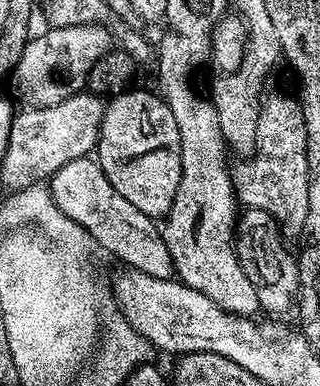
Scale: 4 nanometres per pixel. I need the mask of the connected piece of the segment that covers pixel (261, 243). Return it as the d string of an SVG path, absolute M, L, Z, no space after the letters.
M243 209L236 223L236 249L248 280L252 280L252 288L256 288L259 307L270 313L267 315L282 316L285 310L293 311L298 301L298 264L295 255L282 247L273 228L268 212Z

